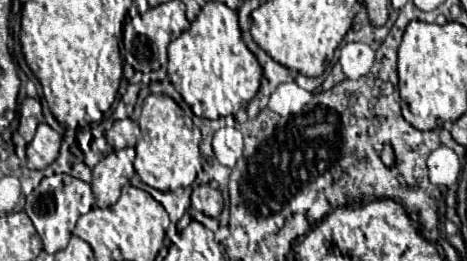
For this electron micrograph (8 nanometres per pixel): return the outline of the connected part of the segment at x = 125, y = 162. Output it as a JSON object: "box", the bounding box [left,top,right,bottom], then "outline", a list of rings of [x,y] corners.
{"box":[92,149,135,209],"outline":[[[125,149],[114,151],[106,155],[94,169],[92,169],[92,193],[96,197],[96,205],[106,209],[114,205],[120,197],[120,189],[132,179],[135,174],[133,161],[126,154]]]}

